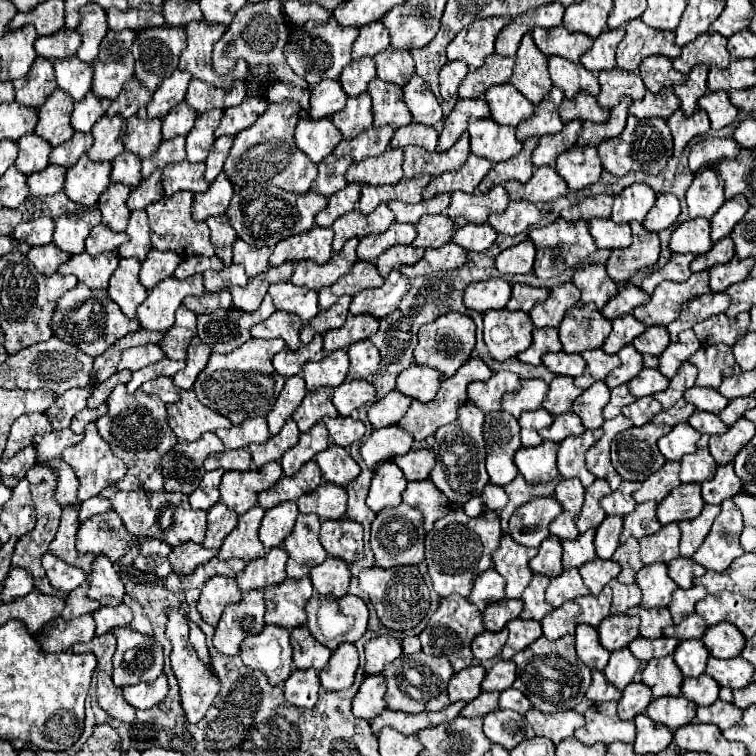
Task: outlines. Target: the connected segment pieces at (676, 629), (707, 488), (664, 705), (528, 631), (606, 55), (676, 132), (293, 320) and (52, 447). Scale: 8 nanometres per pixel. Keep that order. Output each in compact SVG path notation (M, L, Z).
M692 613L680 625L666 627L664 629L664 635L666 637L674 637L678 641L686 641L686 639L702 639L704 631L706 631L704 619L700 615L696 615L696 613Z
M732 463L718 467L714 479L702 483L702 499L710 505L720 505L724 499L734 497L740 491L742 491L742 483L734 473Z
M678 695L678 697L658 697L658 699L650 701L646 715L654 723L662 723L662 725L666 725L674 731L674 729L694 721L696 703L684 699L682 695Z
M512 619L508 625L510 637L504 645L504 651L500 657L504 661L512 659L518 651L524 651L528 645L532 645L542 635L542 625L538 621L524 621L524 619Z
M624 29L616 31L604 31L600 37L596 37L590 51L586 51L580 59L580 63L588 71L604 71L616 67L616 47L624 39Z
M680 109L666 121L672 137L674 137L674 155L682 155L684 147L694 139L694 137L702 137L708 133L710 129L710 119L708 115L698 109L692 117L686 117Z
M276 311L264 323L258 323L256 327L252 327L252 337L256 337L256 339L280 337L280 339L286 341L286 347L290 351L296 351L296 349L302 347L300 337L298 337L300 327L302 327L302 321L300 321L298 315Z
M70 429L62 431L50 431L44 437L34 439L34 447L38 451L38 461L50 461L54 457L60 457L62 451L70 445L76 445L82 441L82 435L72 433Z

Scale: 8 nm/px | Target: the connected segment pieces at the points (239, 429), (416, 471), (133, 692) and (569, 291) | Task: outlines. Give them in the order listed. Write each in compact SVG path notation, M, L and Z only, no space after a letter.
M264 417L246 419L232 429L218 429L216 435L222 439L226 449L240 449L250 443L266 443L270 439L270 431Z
M426 449L410 451L406 455L396 457L394 463L402 469L402 473L408 481L424 481L424 479L428 479L428 475L434 467L434 453L426 451Z
M160 675L152 683L138 683L124 687L124 697L134 709L150 709L156 703L160 703L168 693L166 675Z
M564 283L550 291L546 303L532 307L530 319L534 327L558 327L564 319L566 311L572 309L580 301L580 291L574 283Z

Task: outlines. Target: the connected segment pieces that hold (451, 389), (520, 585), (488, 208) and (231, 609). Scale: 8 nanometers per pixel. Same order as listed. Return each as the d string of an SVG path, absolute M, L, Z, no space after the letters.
M478 357L468 359L468 363L464 363L464 365L460 367L460 371L456 371L456 375L454 375L452 379L442 381L442 385L440 385L440 389L438 389L438 395L436 395L430 403L412 401L408 413L404 415L404 419L400 419L398 427L404 429L404 431L408 431L408 433L412 433L414 441L424 441L426 437L434 435L434 433L438 431L438 427L442 427L442 425L446 425L446 423L452 423L452 421L458 417L458 407L464 405L466 399L468 399L468 397L466 397L466 387L468 387L468 383L472 383L472 381L486 381L486 379L490 379L490 377L492 377L492 371L486 367L484 361L480 361Z
M504 535L500 539L500 547L496 549L494 557L494 569L506 579L506 597L508 599L520 599L522 591L528 587L532 579L532 571L528 567L528 561L536 555L536 549L518 545L512 541L510 535Z
M502 185L494 187L484 195L476 195L476 193L468 195L468 193L456 191L452 195L452 203L446 213L450 219L464 217L468 223L486 223L492 213L504 213L508 207L508 201L510 201L508 193Z
M260 589L244 593L240 603L228 605L216 625L216 651L228 657L238 655L242 639L256 635L264 629L264 611L264 591Z

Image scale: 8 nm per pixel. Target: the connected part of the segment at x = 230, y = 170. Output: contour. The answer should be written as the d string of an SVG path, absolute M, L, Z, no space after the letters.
M292 101L268 103L268 109L260 115L260 119L252 127L248 127L236 135L230 155L224 163L224 173L228 175L232 185L236 185L236 187L256 187L256 185L270 187L270 185L274 185L274 187L280 187L284 191L298 193L298 195L304 195L310 191L310 185L316 179L318 169L290 141L292 131L298 123L298 119L296 119L298 111L300 111L300 105L292 103Z

